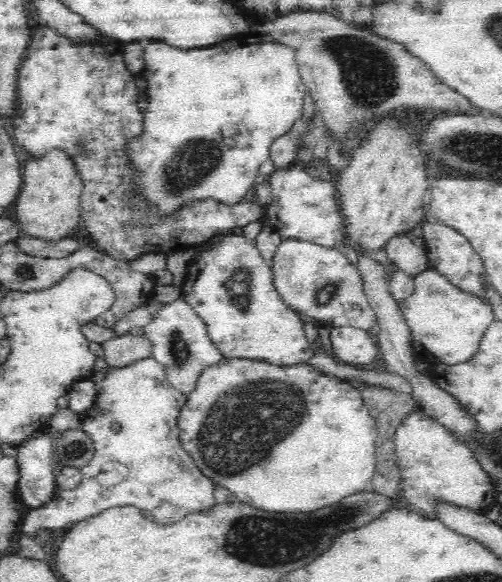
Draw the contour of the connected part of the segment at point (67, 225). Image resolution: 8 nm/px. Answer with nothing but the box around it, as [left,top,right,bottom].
[16,148,83,241]

